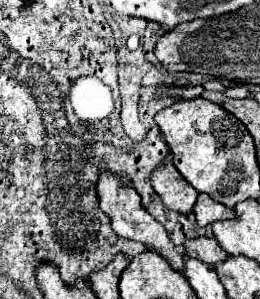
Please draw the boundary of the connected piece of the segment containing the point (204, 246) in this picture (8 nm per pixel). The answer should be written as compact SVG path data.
M197 237L197 239L189 239L185 241L185 253L193 259L199 259L207 265L217 265L221 261L225 261L229 255L217 245L215 239L209 237Z

